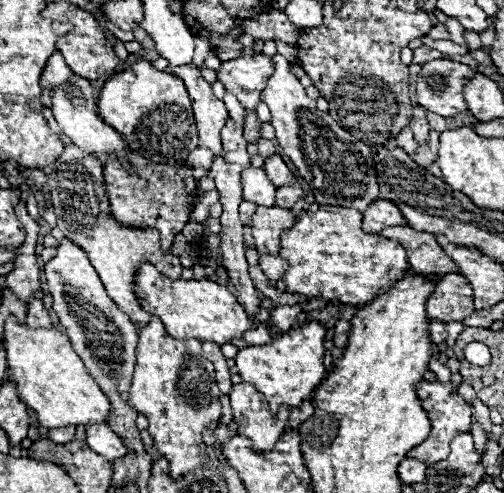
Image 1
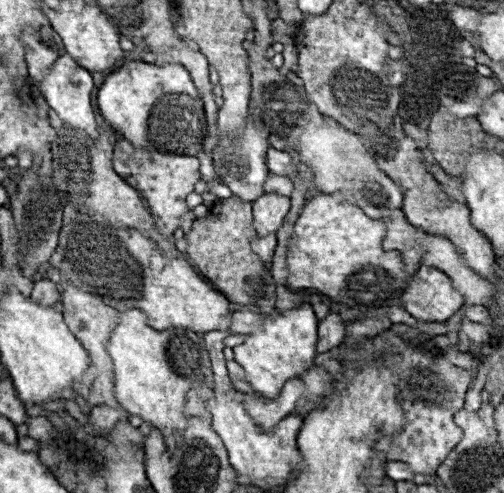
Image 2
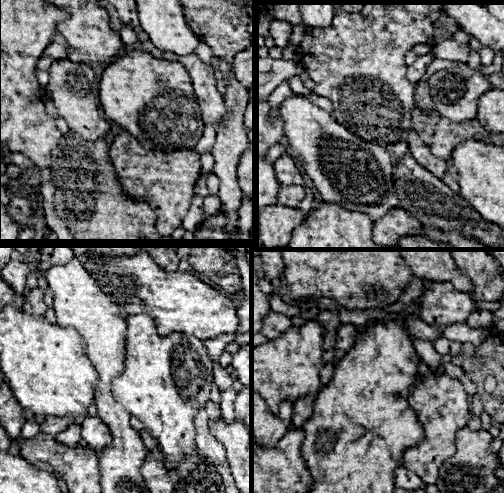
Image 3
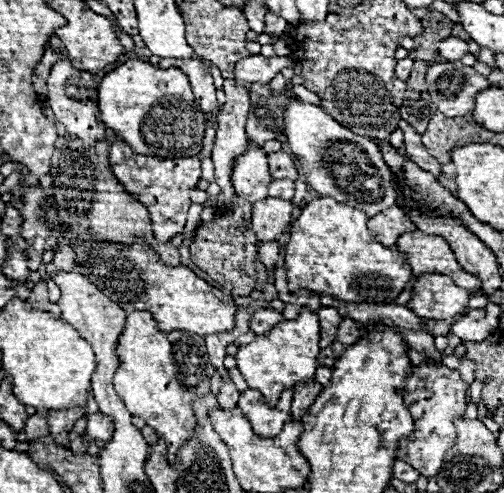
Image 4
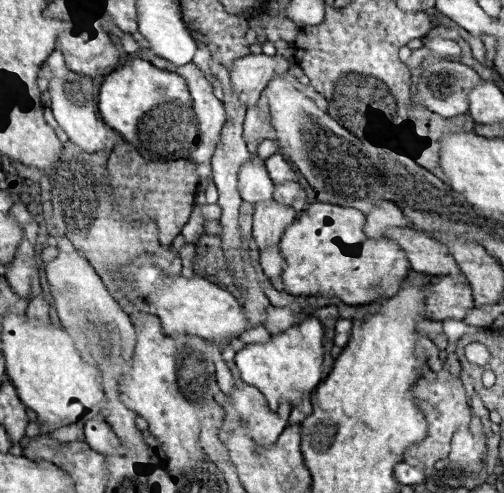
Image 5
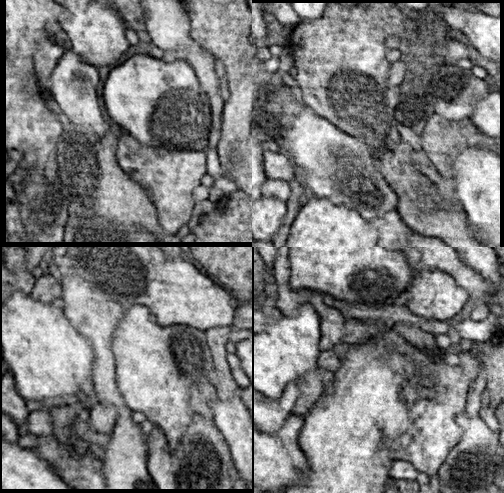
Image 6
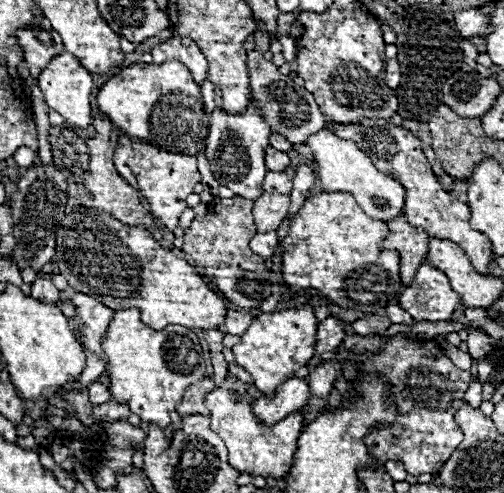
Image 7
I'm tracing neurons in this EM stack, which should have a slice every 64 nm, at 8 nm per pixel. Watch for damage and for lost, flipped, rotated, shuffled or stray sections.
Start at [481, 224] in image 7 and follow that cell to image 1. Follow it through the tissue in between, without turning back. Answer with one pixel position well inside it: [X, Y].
[483, 168]

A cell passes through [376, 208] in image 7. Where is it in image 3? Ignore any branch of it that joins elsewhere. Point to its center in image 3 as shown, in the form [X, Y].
[360, 177]

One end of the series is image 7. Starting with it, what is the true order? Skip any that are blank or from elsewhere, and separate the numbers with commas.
7, 2, 6, 4, 3, 5, 1

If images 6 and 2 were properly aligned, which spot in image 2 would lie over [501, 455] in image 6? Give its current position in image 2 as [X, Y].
[499, 456]

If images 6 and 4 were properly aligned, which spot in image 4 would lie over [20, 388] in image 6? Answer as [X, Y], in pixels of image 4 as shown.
[18, 393]

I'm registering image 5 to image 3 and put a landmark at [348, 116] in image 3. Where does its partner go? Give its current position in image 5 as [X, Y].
[341, 111]

